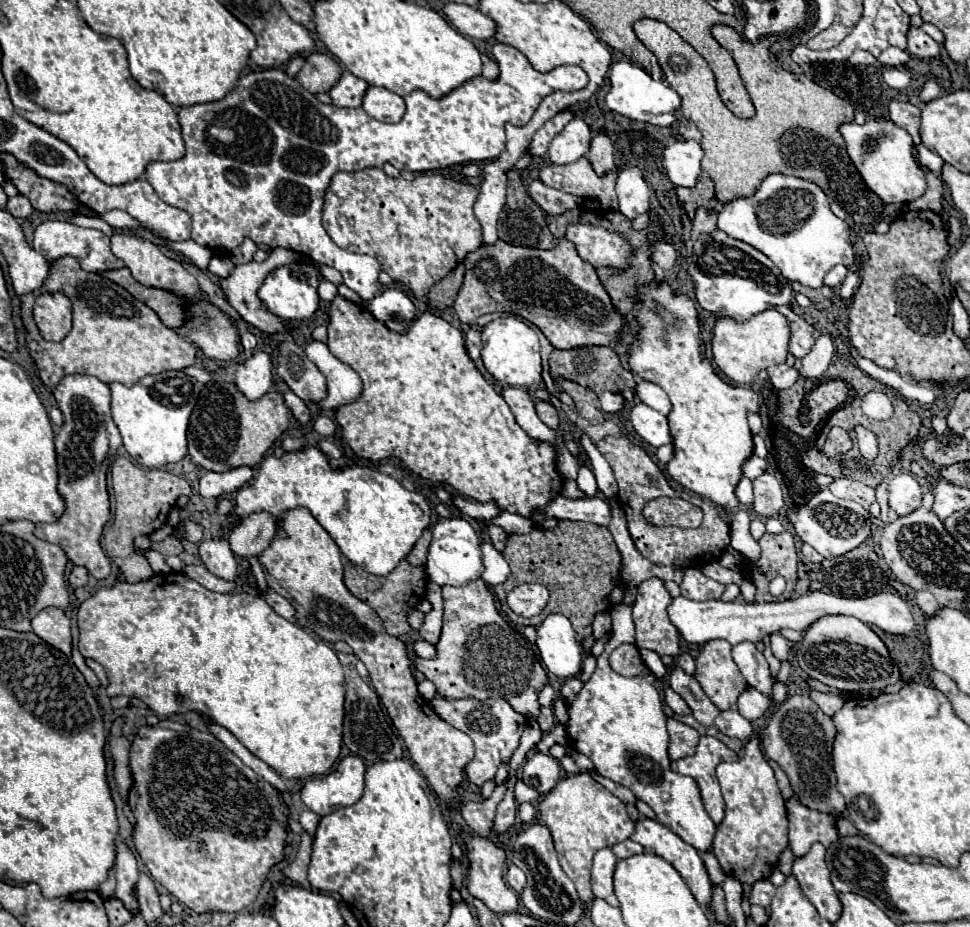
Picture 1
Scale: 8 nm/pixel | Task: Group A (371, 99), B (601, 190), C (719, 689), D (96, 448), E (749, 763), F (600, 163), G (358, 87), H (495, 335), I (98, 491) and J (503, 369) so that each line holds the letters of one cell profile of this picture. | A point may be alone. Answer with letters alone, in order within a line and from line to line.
A
B
C
D I
E
F
G
H J

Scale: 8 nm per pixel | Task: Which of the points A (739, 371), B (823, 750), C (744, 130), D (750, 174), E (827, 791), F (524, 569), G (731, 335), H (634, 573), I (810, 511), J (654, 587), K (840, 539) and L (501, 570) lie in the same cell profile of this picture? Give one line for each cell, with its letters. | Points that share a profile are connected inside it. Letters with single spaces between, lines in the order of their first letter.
A G
B E
C D
F
H
I K
J
L

